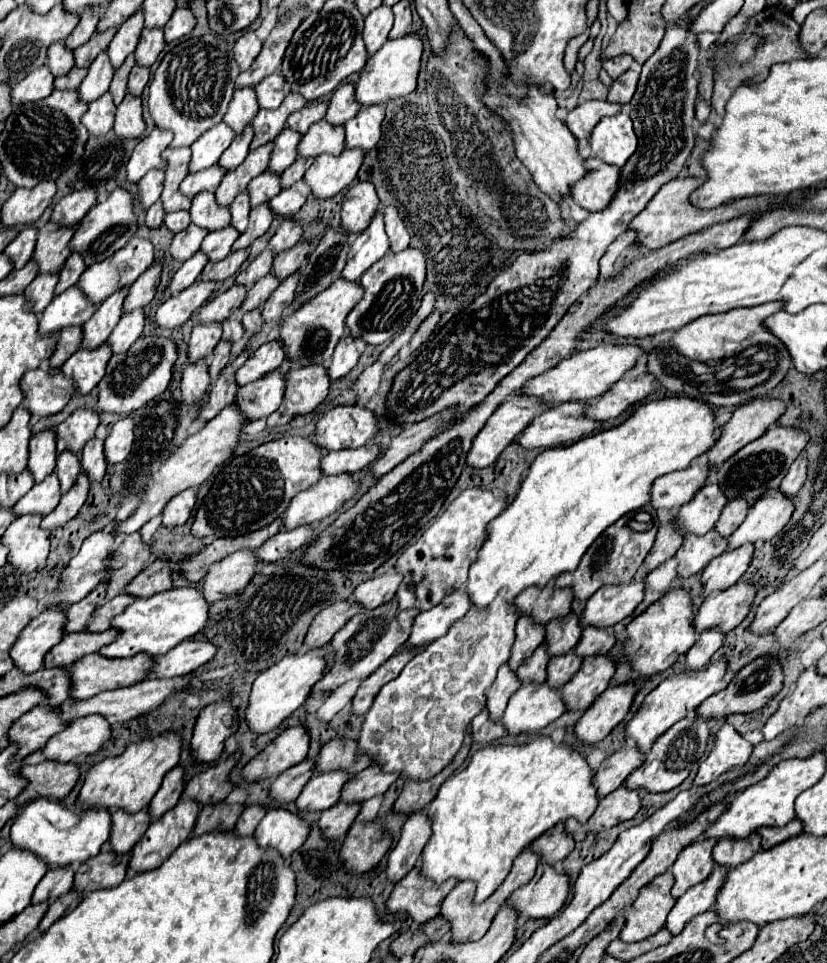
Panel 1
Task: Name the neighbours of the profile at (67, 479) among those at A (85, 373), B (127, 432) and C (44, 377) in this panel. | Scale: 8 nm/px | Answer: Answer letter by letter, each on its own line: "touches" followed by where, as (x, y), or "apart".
A: apart
B: apart
C: apart

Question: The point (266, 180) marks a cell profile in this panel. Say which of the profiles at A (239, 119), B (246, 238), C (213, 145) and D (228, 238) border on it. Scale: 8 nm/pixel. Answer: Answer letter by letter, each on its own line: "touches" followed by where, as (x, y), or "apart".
A: apart
B: touches (259, 203)
C: apart
D: apart

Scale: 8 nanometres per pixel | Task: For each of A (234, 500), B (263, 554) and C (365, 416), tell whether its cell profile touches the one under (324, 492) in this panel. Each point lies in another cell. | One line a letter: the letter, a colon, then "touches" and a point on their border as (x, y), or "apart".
A: touches (297, 493)
B: touches (297, 527)
C: apart

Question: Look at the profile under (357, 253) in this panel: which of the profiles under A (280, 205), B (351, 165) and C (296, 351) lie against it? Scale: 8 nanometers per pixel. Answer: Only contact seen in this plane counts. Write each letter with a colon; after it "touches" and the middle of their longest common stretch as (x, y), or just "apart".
A: apart
B: apart
C: touches (349, 280)

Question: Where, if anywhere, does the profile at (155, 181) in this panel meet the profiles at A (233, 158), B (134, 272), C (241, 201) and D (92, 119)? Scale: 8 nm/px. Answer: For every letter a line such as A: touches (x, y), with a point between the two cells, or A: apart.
A: apart
B: apart
C: apart
D: apart

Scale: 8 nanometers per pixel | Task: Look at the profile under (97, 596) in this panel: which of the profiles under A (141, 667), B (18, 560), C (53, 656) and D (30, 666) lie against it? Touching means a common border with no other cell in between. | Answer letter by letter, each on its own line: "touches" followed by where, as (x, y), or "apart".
A: apart
B: apart
C: touches (74, 632)
D: touches (65, 621)

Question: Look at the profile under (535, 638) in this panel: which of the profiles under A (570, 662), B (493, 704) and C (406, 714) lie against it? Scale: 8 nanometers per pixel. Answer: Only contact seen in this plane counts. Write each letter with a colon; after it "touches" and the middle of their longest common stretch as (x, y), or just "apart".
A: apart
B: touches (510, 668)
C: touches (514, 638)

